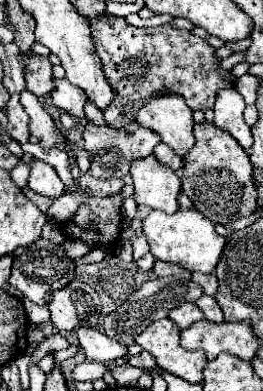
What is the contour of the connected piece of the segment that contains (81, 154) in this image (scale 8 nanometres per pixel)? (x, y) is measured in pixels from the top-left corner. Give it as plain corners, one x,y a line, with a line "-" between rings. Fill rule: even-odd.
69,143
69,146
71,150
76,152
76,160
81,173
88,171
90,168
90,158
88,158
86,150
84,150
84,148
79,148
72,143

